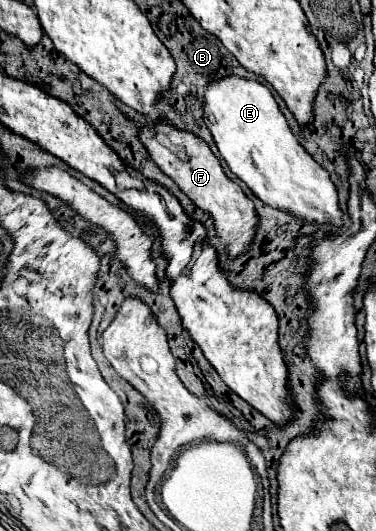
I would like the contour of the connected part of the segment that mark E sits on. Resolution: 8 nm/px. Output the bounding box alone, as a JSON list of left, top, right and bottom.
[203,76,341,226]

